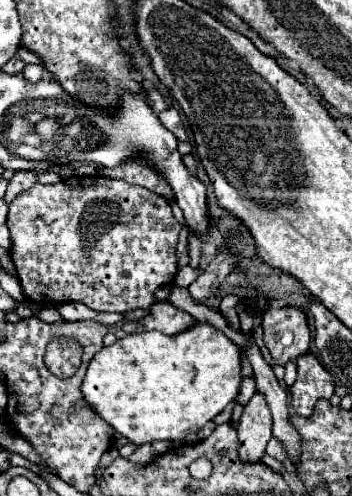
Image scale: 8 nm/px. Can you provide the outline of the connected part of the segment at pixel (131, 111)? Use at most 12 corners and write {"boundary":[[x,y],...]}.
{"boundary":[[124,93],[114,115],[79,103],[104,145],[80,161],[154,157],[196,235],[208,231],[206,185],[182,163],[174,133],[146,101]]}

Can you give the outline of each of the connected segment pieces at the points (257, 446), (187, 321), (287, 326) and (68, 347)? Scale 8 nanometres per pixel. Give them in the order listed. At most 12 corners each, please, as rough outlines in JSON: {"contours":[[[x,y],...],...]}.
{"contours":[[[262,393],[244,407],[238,455],[262,463],[272,415]],[[158,301],[144,317],[148,331],[178,335],[194,317]],[[300,307],[268,309],[262,329],[274,365],[310,347]],[[72,337],[50,341],[44,363],[66,379],[80,367],[80,343]]]}

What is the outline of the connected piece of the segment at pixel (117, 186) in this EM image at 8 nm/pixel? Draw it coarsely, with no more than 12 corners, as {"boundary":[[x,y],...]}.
{"boundary":[[94,175],[10,203],[38,307],[148,309],[176,275],[164,197]]}

